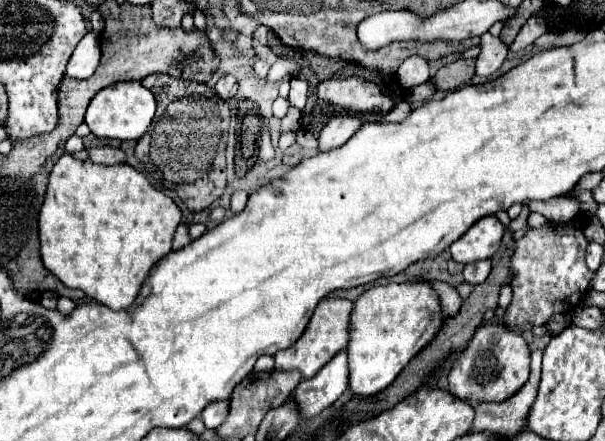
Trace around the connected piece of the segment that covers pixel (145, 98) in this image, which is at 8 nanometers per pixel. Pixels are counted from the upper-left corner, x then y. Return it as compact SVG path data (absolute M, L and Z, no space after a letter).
M117 82L95 94L91 100L85 122L91 132L99 138L119 138L119 140L139 140L155 114L155 96L141 86L141 82Z

